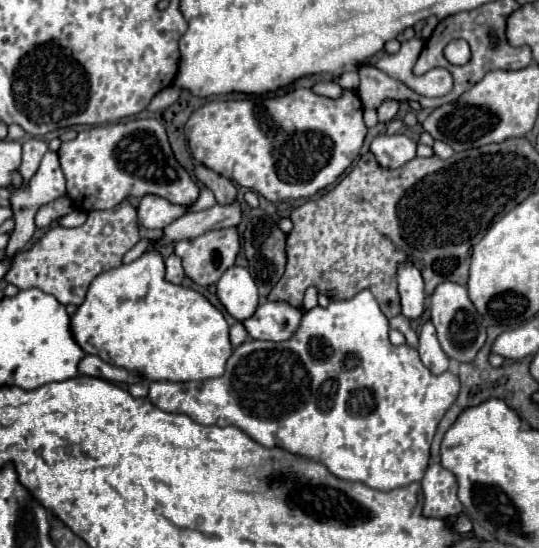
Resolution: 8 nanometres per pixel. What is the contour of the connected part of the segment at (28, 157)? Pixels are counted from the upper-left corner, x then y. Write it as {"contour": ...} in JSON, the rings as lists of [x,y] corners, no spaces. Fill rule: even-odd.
{"contour":[[[31,137],[23,143],[23,161],[17,169],[23,179],[21,187],[25,187],[29,183],[29,179],[33,177],[33,173],[39,169],[39,163],[41,163],[41,157],[45,155],[45,151],[47,151],[47,143],[43,139]]]}

